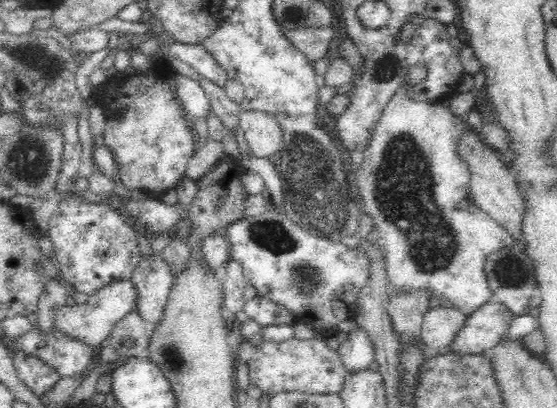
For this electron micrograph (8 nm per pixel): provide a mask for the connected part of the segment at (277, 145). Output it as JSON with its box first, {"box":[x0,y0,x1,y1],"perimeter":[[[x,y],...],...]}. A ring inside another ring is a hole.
{"box":[240,111,284,158],"perimeter":[[[242,111],[240,114],[243,148],[259,158],[278,157],[284,143],[280,124],[265,111]]]}

